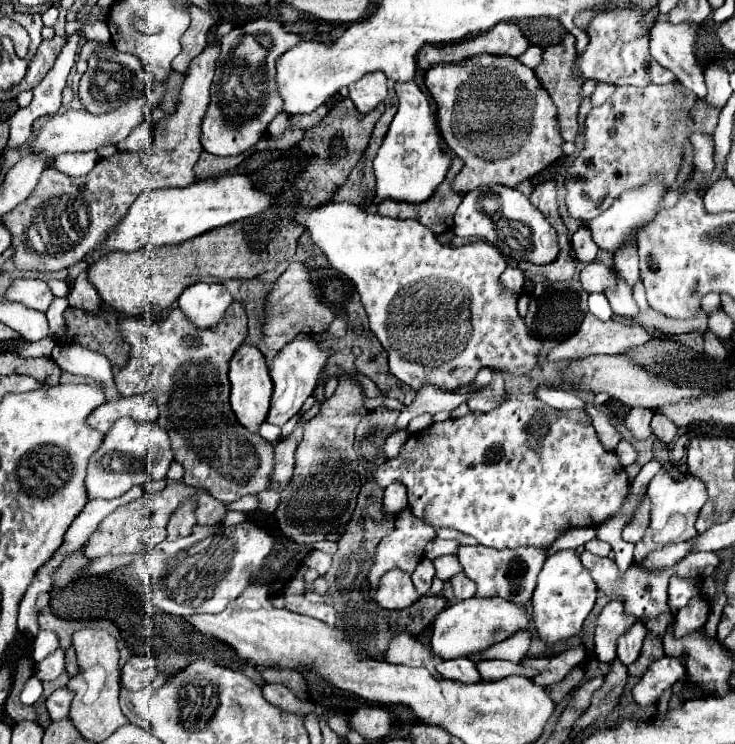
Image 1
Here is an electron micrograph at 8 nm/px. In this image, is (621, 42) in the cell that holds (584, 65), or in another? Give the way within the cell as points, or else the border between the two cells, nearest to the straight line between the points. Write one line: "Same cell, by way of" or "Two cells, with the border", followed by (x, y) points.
Same cell, by way of (603, 56)

